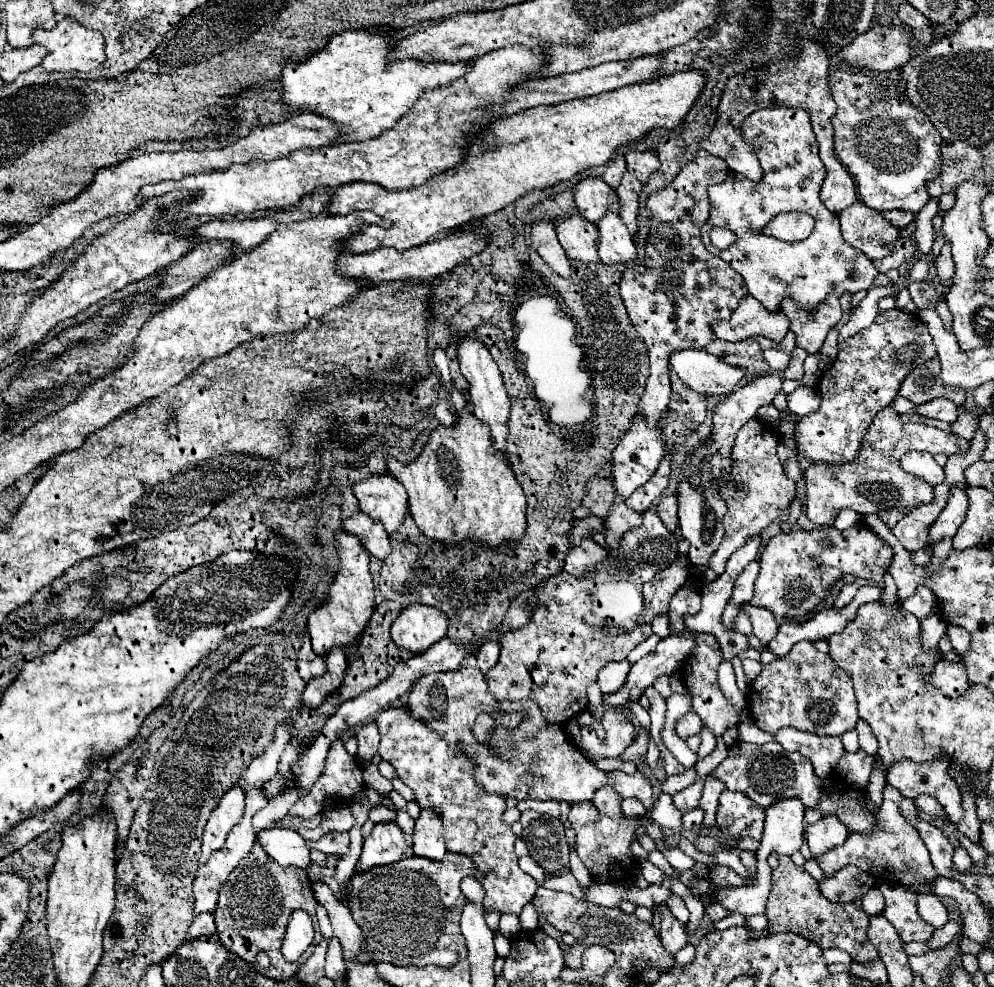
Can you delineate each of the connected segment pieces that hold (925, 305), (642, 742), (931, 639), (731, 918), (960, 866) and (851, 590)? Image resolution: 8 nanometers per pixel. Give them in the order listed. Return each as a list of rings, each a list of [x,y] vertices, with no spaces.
[[[910,281],[908,291],[918,309],[930,309],[934,305],[934,301],[938,299],[936,291],[926,281]]]
[[[641,727],[640,731],[638,731],[638,737],[636,737],[636,743],[632,743],[630,747],[626,747],[626,751],[620,755],[620,761],[632,761],[632,763],[636,763],[638,759],[642,759],[646,755],[648,745],[648,729]]]
[[[940,615],[924,617],[922,619],[922,643],[930,645],[930,649],[936,647],[940,637],[946,633],[946,627],[948,627],[948,623],[940,621]]]
[[[733,912],[722,920],[713,923],[713,925],[718,930],[725,930],[730,927],[744,926],[746,922],[743,915]]]
[[[956,847],[954,851],[954,867],[960,871],[960,873],[968,873],[972,869],[972,861],[970,861],[970,855],[966,849],[962,847]]]
[[[852,583],[852,585],[844,585],[842,587],[842,591],[840,591],[840,597],[836,599],[836,607],[844,607],[844,605],[848,605],[852,599],[854,599],[854,595],[856,595],[856,591],[858,591],[858,583]]]

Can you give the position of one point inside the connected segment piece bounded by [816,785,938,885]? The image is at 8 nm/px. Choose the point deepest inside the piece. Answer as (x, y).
(896, 852)

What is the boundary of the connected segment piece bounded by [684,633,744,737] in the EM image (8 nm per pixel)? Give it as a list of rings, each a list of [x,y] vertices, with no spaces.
[[[696,635],[696,649],[692,651],[690,655],[690,663],[696,663],[696,665],[686,665],[690,669],[690,675],[684,675],[684,685],[692,691],[692,697],[694,697],[694,703],[692,703],[692,709],[700,715],[704,727],[708,727],[716,737],[722,737],[724,731],[736,727],[740,723],[740,713],[744,709],[740,707],[734,707],[722,693],[722,689],[718,687],[718,665],[722,663],[722,651],[720,651],[720,645],[716,641],[714,635]]]

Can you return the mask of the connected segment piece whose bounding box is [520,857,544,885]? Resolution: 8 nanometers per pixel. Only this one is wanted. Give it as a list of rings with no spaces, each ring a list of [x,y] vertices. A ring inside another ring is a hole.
[[[520,857],[520,869],[524,869],[524,873],[528,873],[530,877],[534,877],[542,885],[542,881],[544,881],[544,869],[540,869],[534,859]]]

